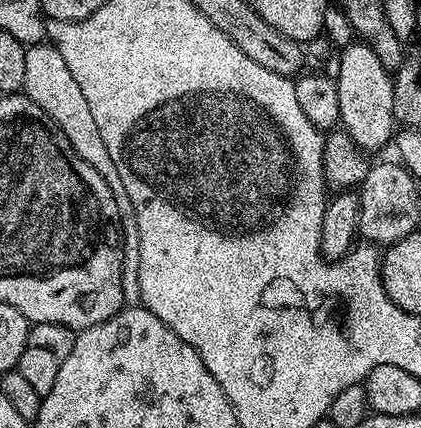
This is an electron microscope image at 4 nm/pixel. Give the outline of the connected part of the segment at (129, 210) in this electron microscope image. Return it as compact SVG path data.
M43 40L27 46L25 84L22 93L26 94L29 100L33 100L33 104L37 104L37 108L41 108L41 112L45 112L45 116L49 116L53 120L53 124L57 124L57 128L61 128L61 132L65 132L65 140L69 140L69 144L73 144L73 152L77 152L77 156L81 156L81 160L85 160L85 164L89 164L89 168L94 168L97 176L101 176L101 180L105 180L105 184L109 184L109 188L115 193L117 200L119 219L123 225L122 237L134 240L137 236L137 216L133 212L133 204L125 192L125 184L121 184L117 164L113 164L113 160L109 156L109 148L105 148L105 140L101 140L101 132L97 132L97 123L93 120L93 112L89 112L89 104L85 104L85 96L81 92L81 87L77 85L77 80L73 80L73 72L69 72L65 59L61 57L61 52L55 46Z

